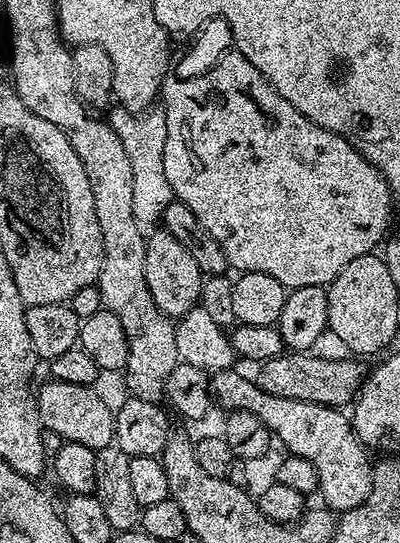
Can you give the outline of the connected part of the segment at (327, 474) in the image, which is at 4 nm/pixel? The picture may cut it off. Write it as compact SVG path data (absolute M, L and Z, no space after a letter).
M234 366L223 368L210 376L213 403L217 407L219 404L226 408L227 413L248 410L248 414L256 414L256 418L260 418L260 422L264 422L266 429L271 432L273 439L277 443L279 440L286 447L285 451L289 455L308 458L308 462L316 466L318 492L325 507L341 514L360 506L360 502L364 502L372 490L374 464L366 445L358 441L351 417L329 404L276 398L276 394L268 394L268 390L260 387L257 379L250 377L249 380L236 369Z

